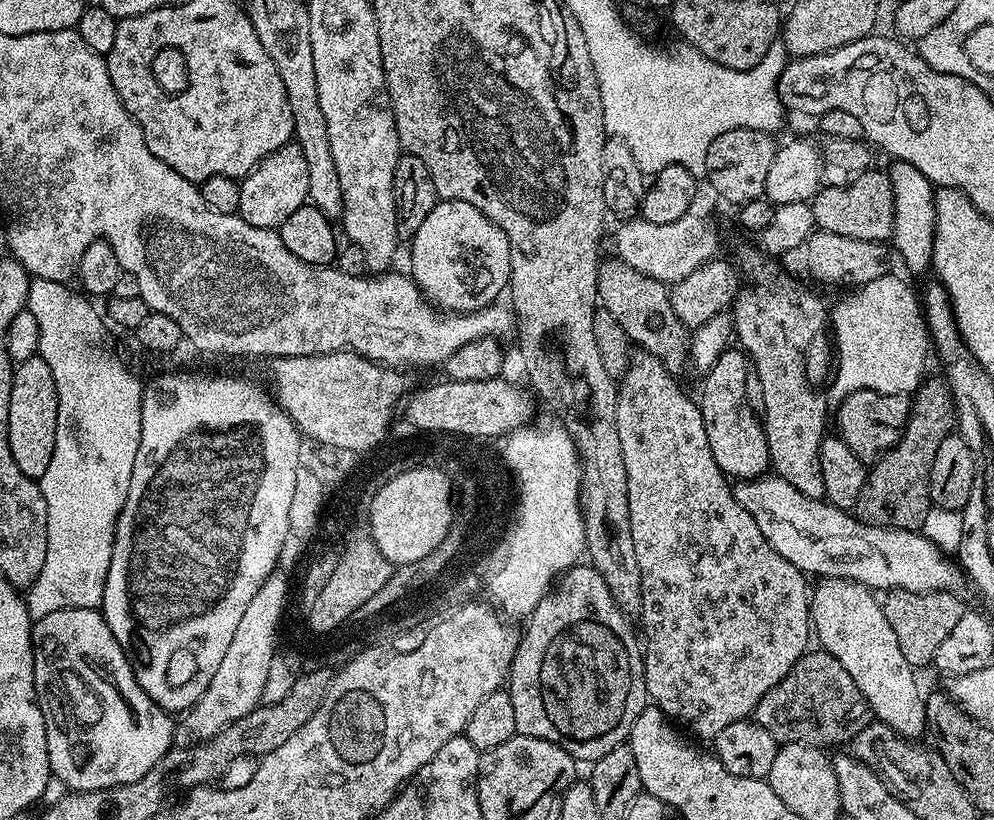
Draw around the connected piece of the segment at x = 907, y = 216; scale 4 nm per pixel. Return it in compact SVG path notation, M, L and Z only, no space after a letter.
M896 160L893 168L887 169L888 177L894 190L896 217L891 243L896 244L896 252L904 259L904 264L912 272L928 272L932 267L932 251L934 250L934 234L936 233L936 211L934 186L914 166L905 160Z

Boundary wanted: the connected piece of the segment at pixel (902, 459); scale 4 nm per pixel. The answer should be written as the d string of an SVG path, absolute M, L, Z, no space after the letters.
M925 379L914 393L903 436L867 469L864 489L854 509L855 515L863 524L913 530L923 525L932 504L930 470L934 466L934 454L938 454L938 446L942 446L945 438L953 435L957 424L952 389L943 379Z

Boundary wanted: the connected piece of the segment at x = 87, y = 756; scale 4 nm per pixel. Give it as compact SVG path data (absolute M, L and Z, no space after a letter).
M63 608L54 610L54 614L46 614L46 618L35 621L32 625L32 669L34 670L34 690L36 691L36 704L42 710L42 718L46 726L46 746L48 757L52 767L52 776L60 779L68 790L73 792L98 792L104 789L121 787L123 784L138 782L142 774L146 774L151 768L159 765L168 755L174 744L174 720L164 709L142 690L142 686L136 681L136 675L132 673L132 663L128 661L128 655L122 650L122 646L114 638L113 625L108 624L100 617L101 613L95 608Z

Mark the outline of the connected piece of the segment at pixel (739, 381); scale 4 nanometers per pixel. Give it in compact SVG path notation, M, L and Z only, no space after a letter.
M729 346L703 377L698 403L706 422L706 438L710 438L710 451L725 476L737 481L757 479L769 471L768 443L761 417L746 402L746 370L750 360L739 347Z

